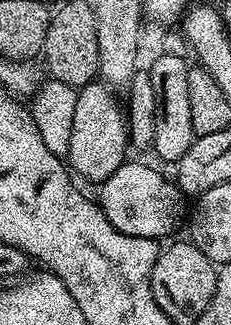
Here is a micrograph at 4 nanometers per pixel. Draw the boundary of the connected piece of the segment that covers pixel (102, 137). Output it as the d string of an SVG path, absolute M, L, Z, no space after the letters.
M87 83L78 88L78 93L77 106L73 112L73 134L69 137L69 149L65 159L70 170L80 180L88 179L95 185L102 185L128 158L126 123L129 121L125 116L125 107L120 96L118 99L115 96L118 94L106 83Z

